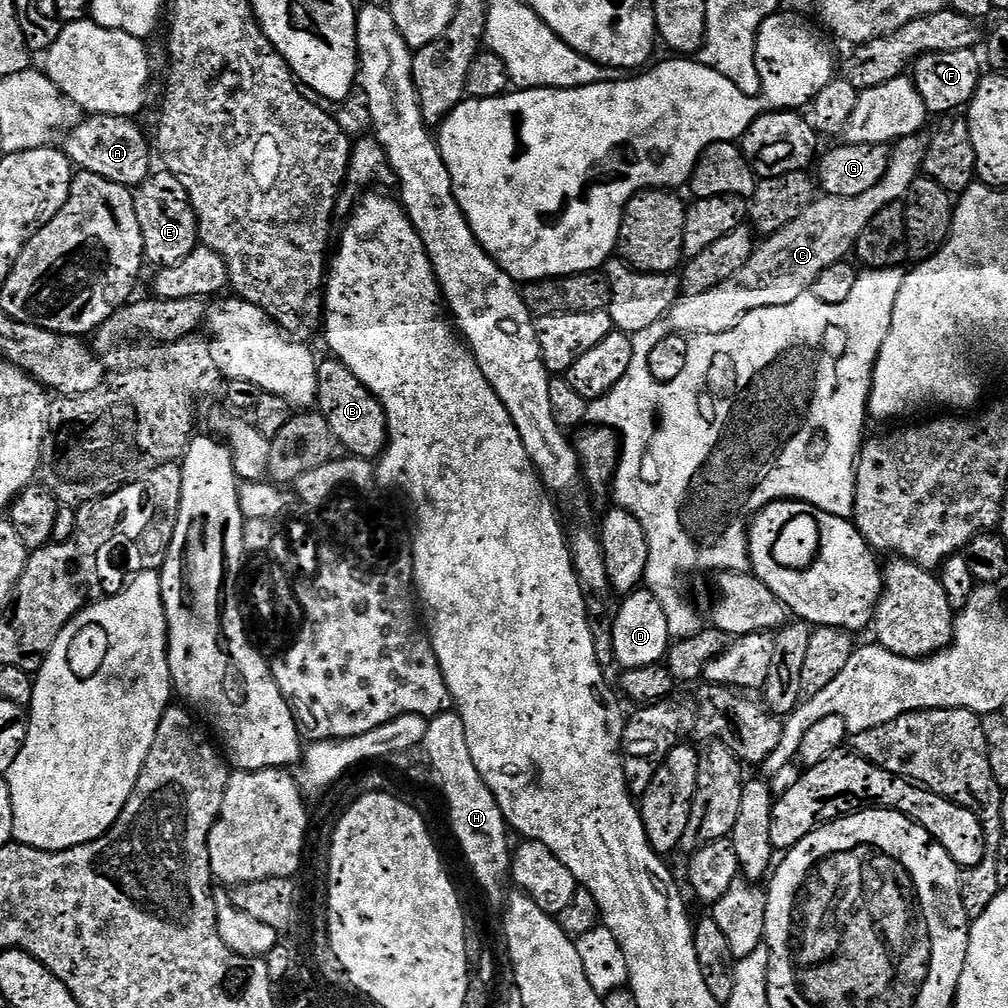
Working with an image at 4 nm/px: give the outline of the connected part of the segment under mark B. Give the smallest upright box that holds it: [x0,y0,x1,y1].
[316,358,388,461]

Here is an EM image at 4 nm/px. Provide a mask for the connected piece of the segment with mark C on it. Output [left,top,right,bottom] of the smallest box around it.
[666,135,926,338]

